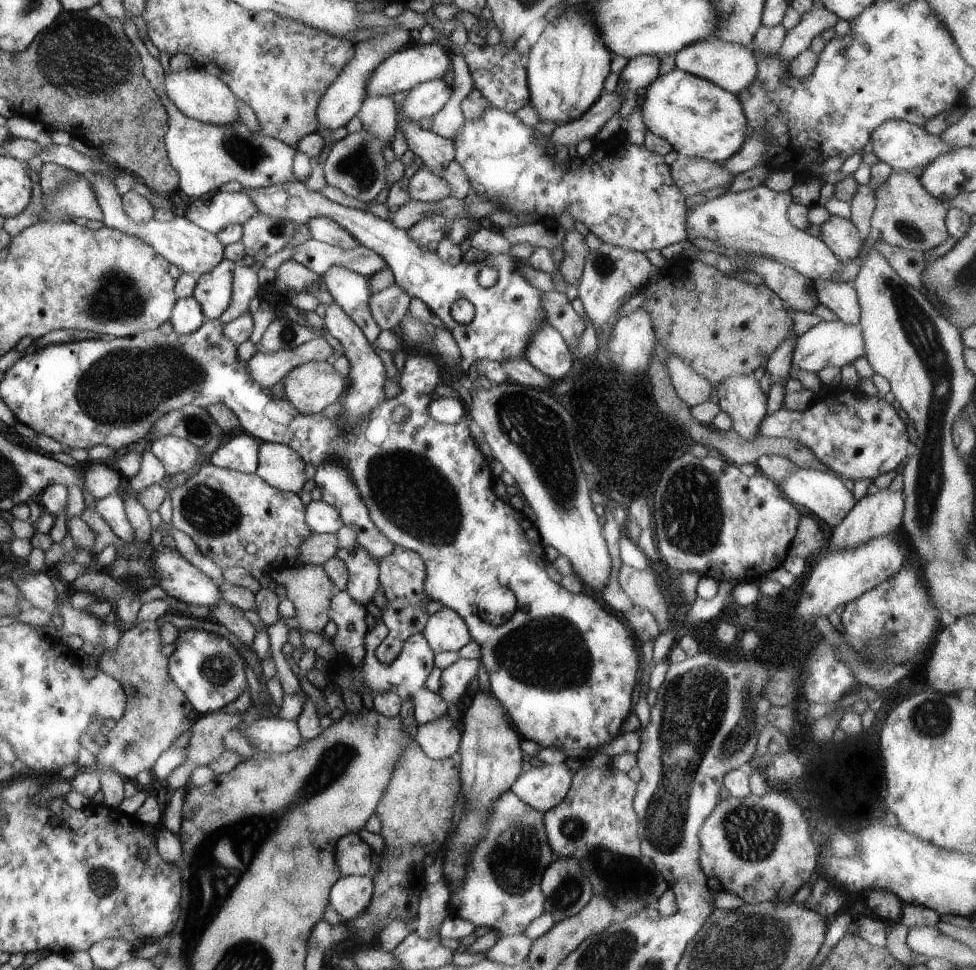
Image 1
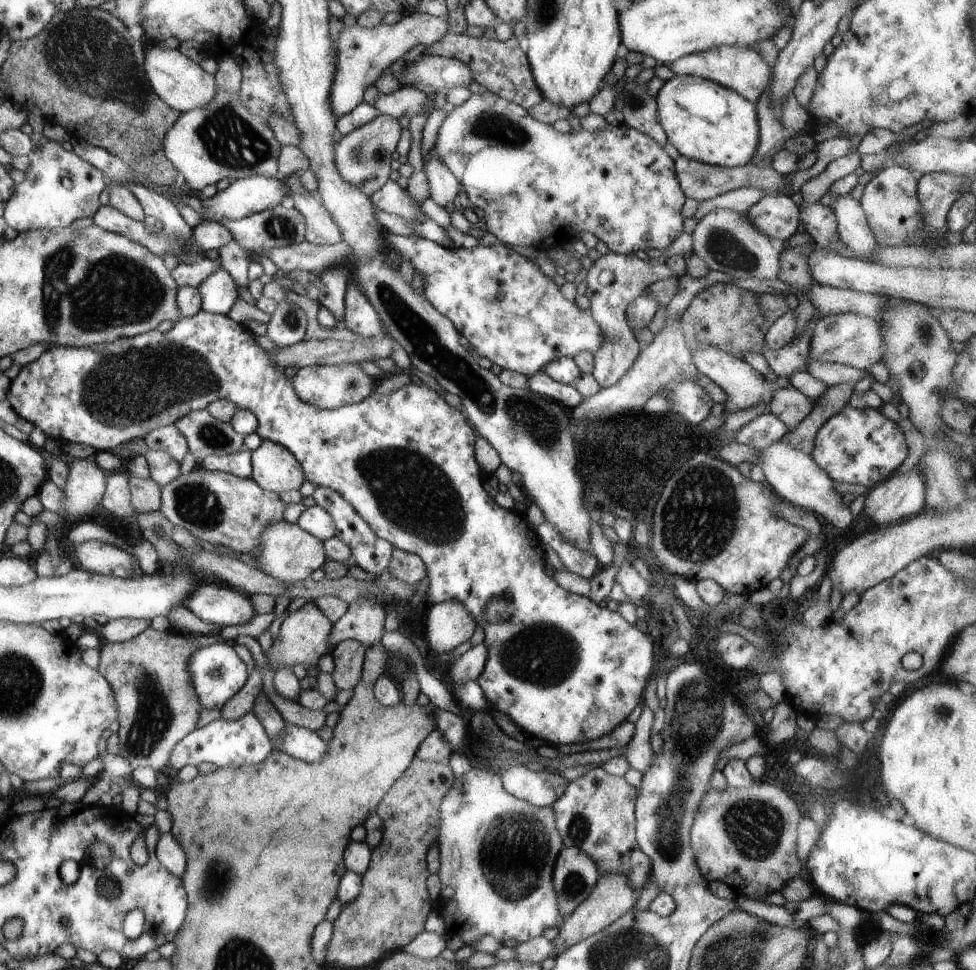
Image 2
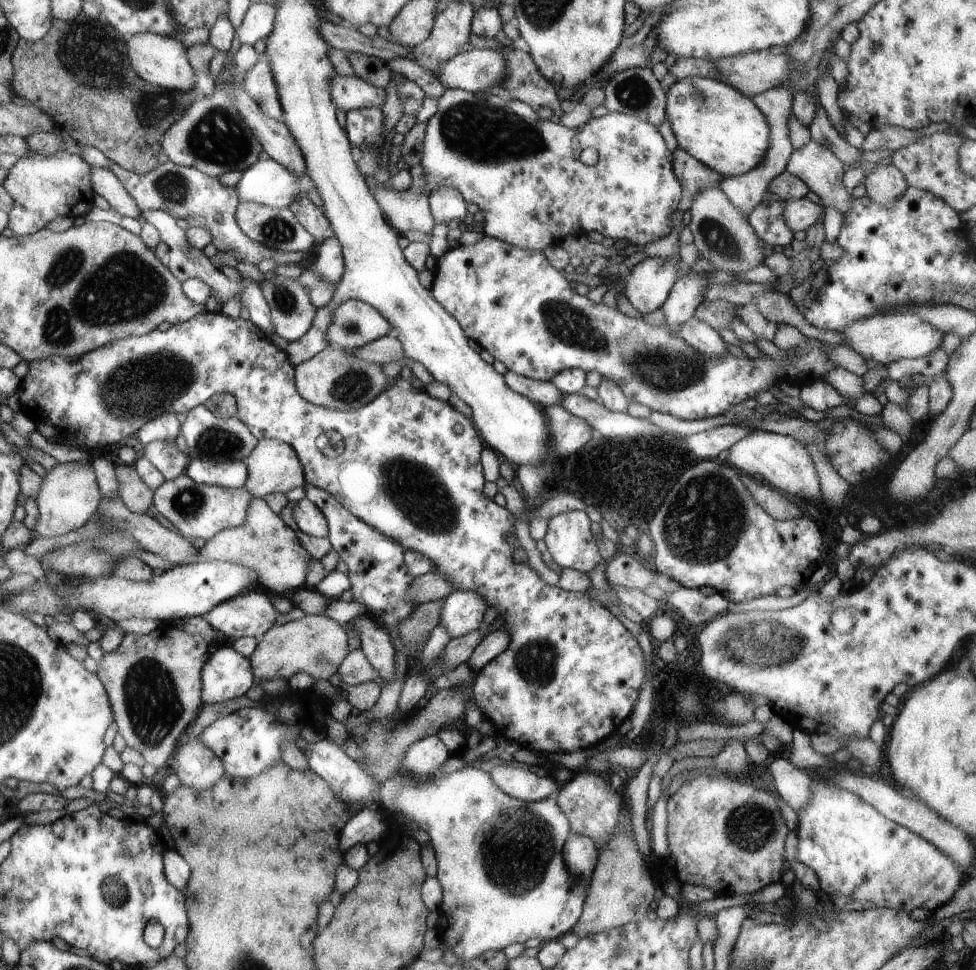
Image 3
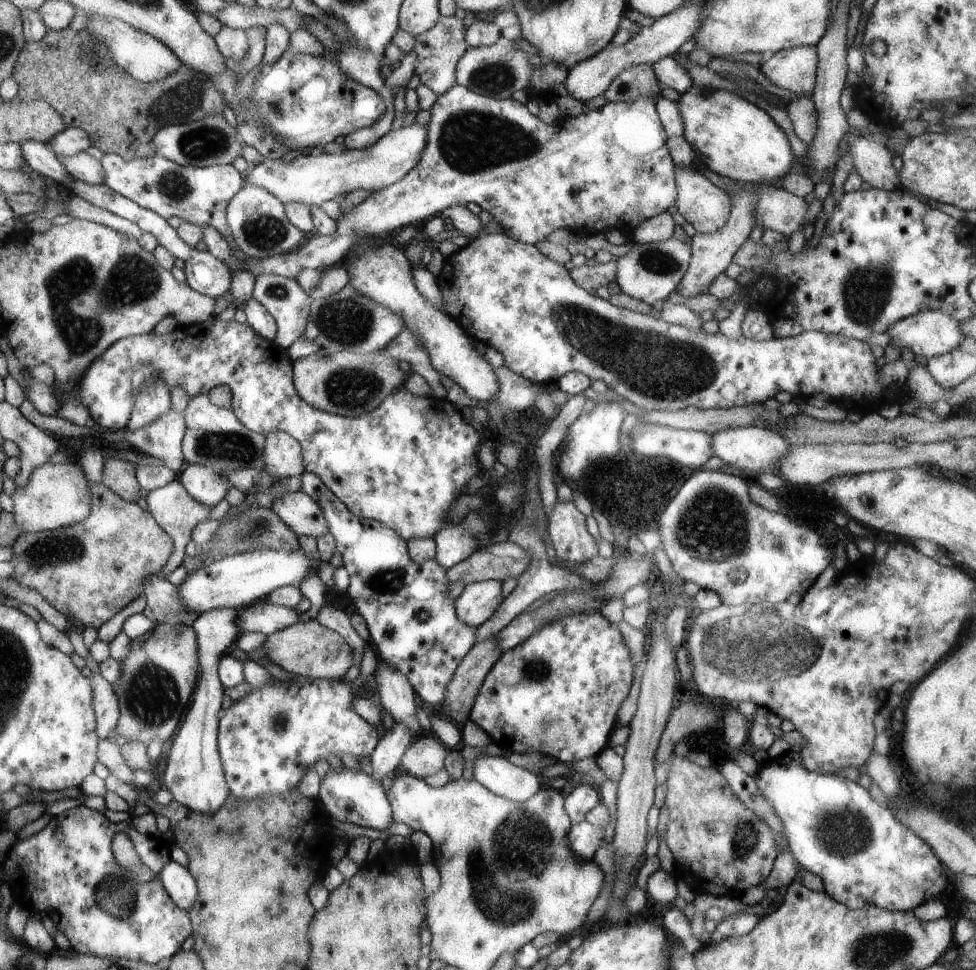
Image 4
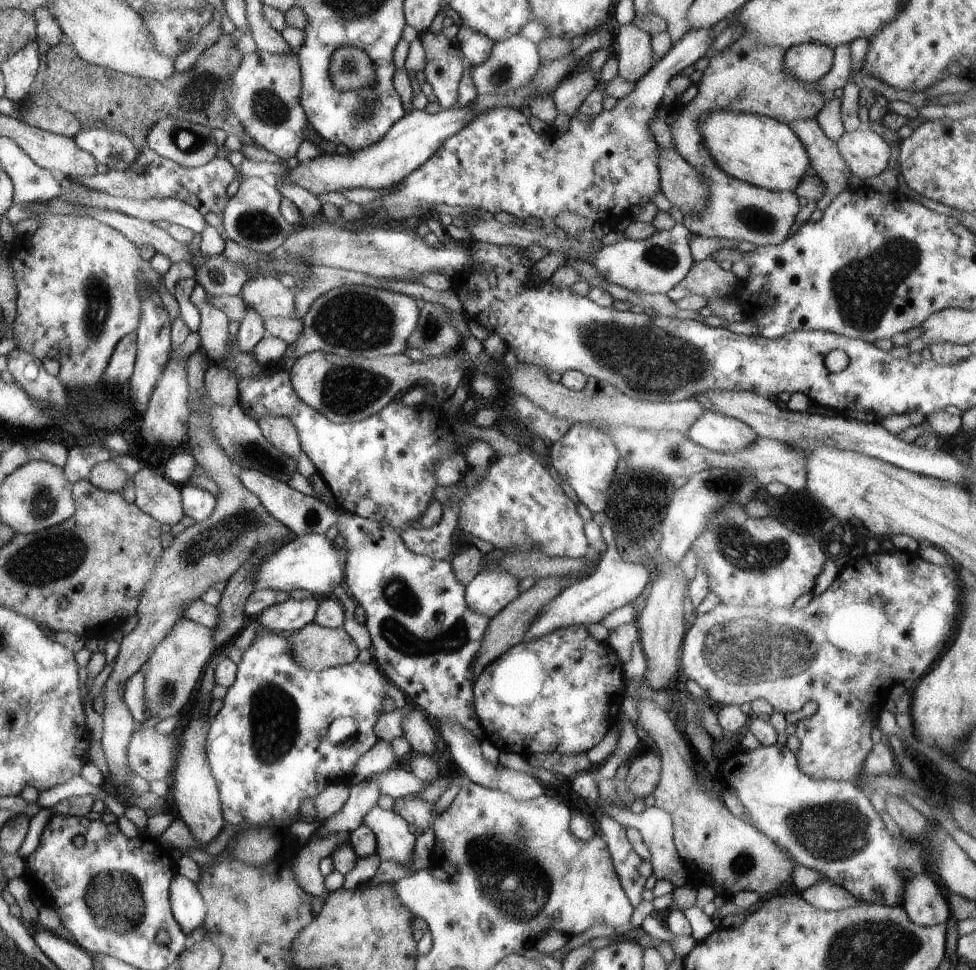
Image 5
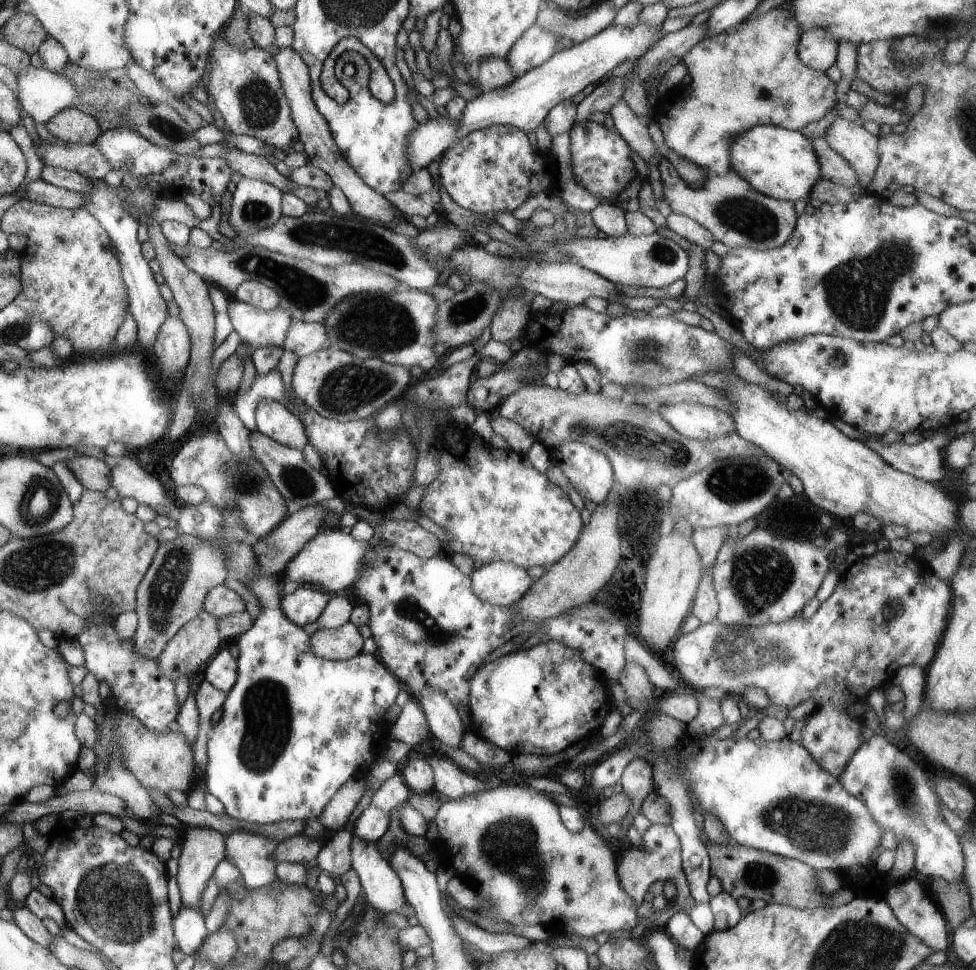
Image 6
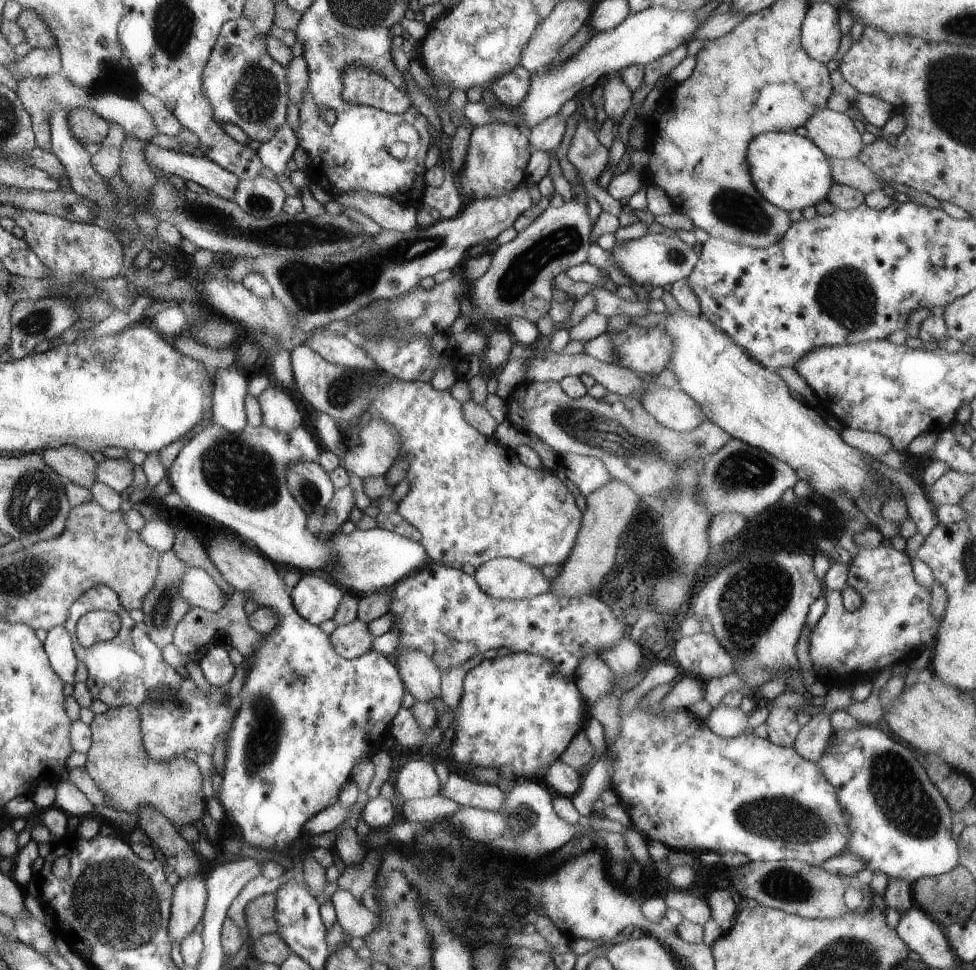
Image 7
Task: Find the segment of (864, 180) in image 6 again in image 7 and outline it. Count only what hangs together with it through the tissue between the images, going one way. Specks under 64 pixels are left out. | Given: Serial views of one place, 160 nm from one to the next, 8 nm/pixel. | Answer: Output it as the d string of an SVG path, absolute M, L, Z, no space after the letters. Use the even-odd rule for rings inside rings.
M826 108L812 115L804 126L808 130L807 138L827 157L858 159L866 147L853 120L846 113Z

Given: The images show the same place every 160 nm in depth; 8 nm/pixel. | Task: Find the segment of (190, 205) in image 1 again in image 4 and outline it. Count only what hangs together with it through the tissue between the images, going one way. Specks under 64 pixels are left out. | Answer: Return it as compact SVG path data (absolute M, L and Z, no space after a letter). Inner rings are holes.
M417 122L388 131L378 142L364 150L348 149L341 154L323 153L317 157L300 155L288 162L264 159L245 176L245 184L261 187L284 204L302 203L319 207L326 200L339 200L346 193L358 189L374 192L404 178L420 160L427 139L427 127Z

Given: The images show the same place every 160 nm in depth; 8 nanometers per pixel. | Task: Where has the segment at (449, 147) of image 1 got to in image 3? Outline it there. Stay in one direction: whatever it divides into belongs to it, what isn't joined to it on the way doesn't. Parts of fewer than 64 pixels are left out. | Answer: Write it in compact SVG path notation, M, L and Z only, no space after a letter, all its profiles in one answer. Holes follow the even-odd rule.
M438 187L429 192L429 207L436 224L460 220L464 226L467 205L467 202L457 188Z

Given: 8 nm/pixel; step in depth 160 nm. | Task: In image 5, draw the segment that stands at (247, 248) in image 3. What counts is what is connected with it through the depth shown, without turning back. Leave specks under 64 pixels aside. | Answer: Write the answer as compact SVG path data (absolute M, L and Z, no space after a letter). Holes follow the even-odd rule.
M144 148L140 150L136 160L123 171L108 169L104 174L97 172L91 177L69 179L86 189L94 189L113 197L126 197L134 200L178 199L196 208L202 216L206 216L208 212L222 214L229 199L226 188L236 178L236 175L236 169L226 158L216 157L210 163L199 167L183 167L173 160L156 154L150 148Z

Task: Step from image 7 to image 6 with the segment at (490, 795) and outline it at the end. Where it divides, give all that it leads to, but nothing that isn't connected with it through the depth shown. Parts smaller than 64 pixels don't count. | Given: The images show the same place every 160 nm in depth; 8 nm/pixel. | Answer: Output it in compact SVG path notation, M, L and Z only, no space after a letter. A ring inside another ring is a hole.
M428 756L426 761L433 770L434 792L437 795L444 794L450 799L457 799L489 788L478 778L469 776L463 768L458 768L454 761L446 756L441 758Z

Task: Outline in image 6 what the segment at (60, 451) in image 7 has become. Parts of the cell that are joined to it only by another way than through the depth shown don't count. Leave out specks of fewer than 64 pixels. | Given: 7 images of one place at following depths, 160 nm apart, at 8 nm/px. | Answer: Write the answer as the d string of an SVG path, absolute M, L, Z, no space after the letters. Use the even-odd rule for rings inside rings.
M78 456L66 465L74 476L91 491L105 492L111 486L111 468L104 460L96 457Z

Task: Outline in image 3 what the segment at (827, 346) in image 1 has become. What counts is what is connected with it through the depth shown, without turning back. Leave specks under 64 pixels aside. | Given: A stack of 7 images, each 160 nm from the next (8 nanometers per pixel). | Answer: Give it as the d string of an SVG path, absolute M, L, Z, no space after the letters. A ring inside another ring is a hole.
M910 313L880 314L862 317L841 330L845 345L860 354L864 360L876 360L880 365L902 360L920 358L941 346L944 334L935 327Z

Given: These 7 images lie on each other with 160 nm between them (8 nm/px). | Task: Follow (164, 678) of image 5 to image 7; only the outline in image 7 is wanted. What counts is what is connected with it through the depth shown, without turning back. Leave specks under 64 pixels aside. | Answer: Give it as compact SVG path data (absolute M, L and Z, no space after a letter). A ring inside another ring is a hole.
M236 591L233 596L229 597L226 606L221 608L220 612L211 613L200 607L192 607L174 629L174 646L182 655L189 656L189 654L194 654L198 648L208 646L210 642L221 642L221 640L218 640L218 634L220 634L222 640L227 637L230 638L233 648L240 650L240 654L243 654L245 659L248 658L257 649L258 645L261 646L263 636L248 631L243 613L245 600L247 600L246 595Z

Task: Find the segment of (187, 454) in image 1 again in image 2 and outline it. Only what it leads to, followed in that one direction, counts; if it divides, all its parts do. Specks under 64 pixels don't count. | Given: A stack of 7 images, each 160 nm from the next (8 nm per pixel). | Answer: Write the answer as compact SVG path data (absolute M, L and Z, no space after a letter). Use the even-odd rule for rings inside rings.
M175 424L166 425L148 433L145 442L149 449L168 453L176 462L182 462L182 458L189 452L186 438L176 428Z

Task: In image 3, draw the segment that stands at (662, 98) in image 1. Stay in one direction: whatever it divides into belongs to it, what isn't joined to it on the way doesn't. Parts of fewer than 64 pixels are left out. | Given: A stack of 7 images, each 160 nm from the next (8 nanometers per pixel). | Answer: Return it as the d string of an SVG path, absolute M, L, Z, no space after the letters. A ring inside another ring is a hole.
M697 76L677 80L666 92L665 97L665 113L679 148L688 152L698 162L716 170L722 177L743 175L762 162L769 145L769 124L765 114L750 97L714 78ZM696 92L700 92L700 99L696 97Z

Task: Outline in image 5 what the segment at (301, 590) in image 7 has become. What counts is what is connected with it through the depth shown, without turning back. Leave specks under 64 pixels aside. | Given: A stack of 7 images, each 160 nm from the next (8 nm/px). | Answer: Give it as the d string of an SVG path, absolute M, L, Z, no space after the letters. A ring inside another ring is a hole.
M319 598L299 601L288 599L283 603L265 608L256 621L270 631L294 632L314 620Z

